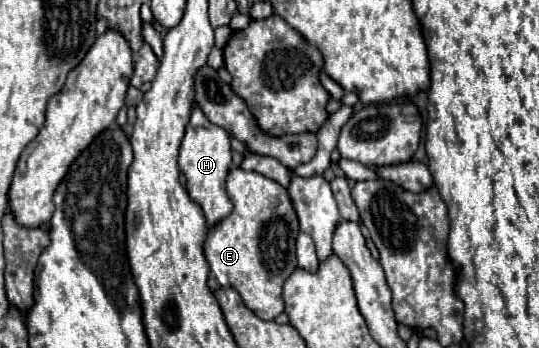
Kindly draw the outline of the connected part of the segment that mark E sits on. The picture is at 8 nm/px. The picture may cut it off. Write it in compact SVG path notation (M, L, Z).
M241 167L231 169L227 177L227 195L233 203L231 215L227 215L219 225L207 231L205 239L205 257L209 263L210 274L208 285L211 290L220 287L233 287L241 295L243 303L261 319L265 321L275 321L279 313L283 313L285 303L283 303L283 283L285 279L293 273L297 267L295 259L295 237L299 233L299 221L293 211L291 199L277 181L255 173L255 171L243 171Z

